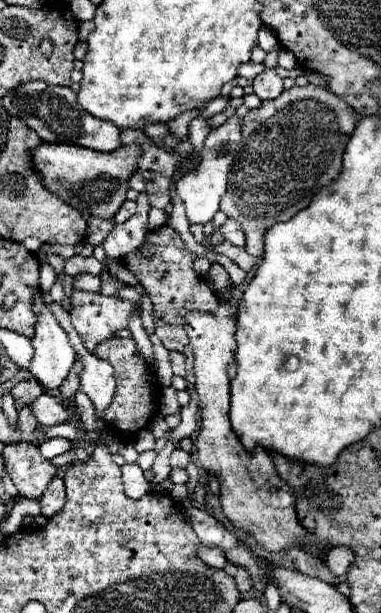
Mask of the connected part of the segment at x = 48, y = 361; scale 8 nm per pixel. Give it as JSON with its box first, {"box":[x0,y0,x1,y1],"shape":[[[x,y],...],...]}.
{"box":[30,288,76,390],"shape":[[[40,288],[34,290],[32,310],[34,310],[34,314],[36,314],[36,326],[34,326],[36,334],[34,334],[34,338],[32,338],[32,346],[34,346],[36,354],[34,354],[34,358],[32,358],[30,372],[36,376],[36,380],[38,380],[44,388],[56,390],[56,388],[62,384],[62,380],[68,376],[68,372],[70,372],[70,368],[72,368],[72,364],[74,364],[74,360],[76,360],[76,354],[74,354],[74,350],[72,350],[72,346],[70,346],[70,342],[68,342],[68,338],[66,338],[66,332],[62,330],[62,326],[60,326],[58,320],[54,318],[50,306],[44,302],[44,292],[42,292]]]}

